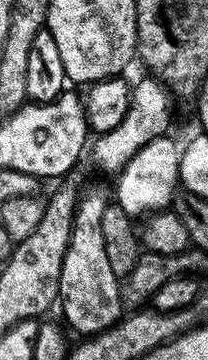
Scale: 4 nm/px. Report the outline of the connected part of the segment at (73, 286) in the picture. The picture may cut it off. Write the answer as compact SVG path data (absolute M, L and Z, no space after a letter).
M95 185L80 194L77 210L73 212L71 239L67 243L67 255L63 255L63 271L59 279L59 310L65 316L64 324L81 335L107 331L123 316L121 281L111 271L107 260L107 247L103 244L103 211L111 204L111 193L101 185Z

